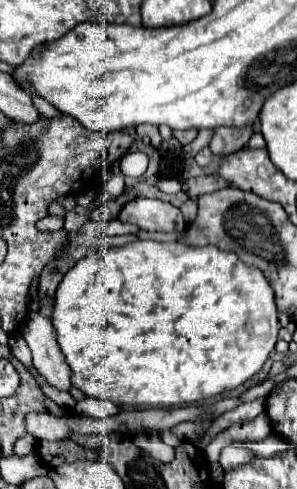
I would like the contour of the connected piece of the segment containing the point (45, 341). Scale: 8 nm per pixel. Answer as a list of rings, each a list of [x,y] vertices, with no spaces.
[[[31,312],[27,316],[23,338],[33,352],[33,366],[57,390],[71,388],[71,370],[55,342],[55,328],[49,318]]]

